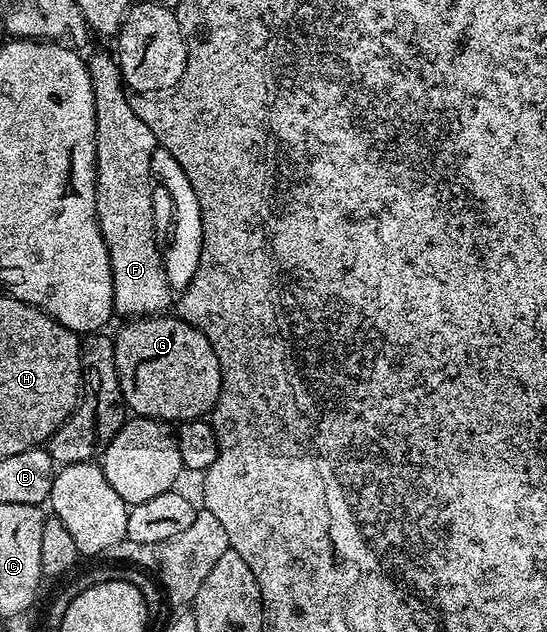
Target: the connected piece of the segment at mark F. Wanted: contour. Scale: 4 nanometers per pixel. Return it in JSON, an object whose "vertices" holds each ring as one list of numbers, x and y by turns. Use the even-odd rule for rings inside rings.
{"vertices":[[95,53,89,57,87,61,87,70,91,76,93,83,93,107,95,108,95,202,97,203,97,219,99,220,99,230,105,239,105,247,109,251,109,263,113,271,113,303,115,304,115,313,123,316,123,319,134,319,136,317,154,317,163,315,168,312,167,309,173,305,173,290,167,285,166,271,163,266,163,252,161,241,155,237,154,221,153,221,153,180,151,178,150,160,153,151,157,146,153,131,149,131,149,127,145,127,145,123,141,123,141,119,137,119,137,111,133,111,131,106,131,97,129,90,123,83,123,72,119,70,118,60,114,56,111,57,107,53]]}

